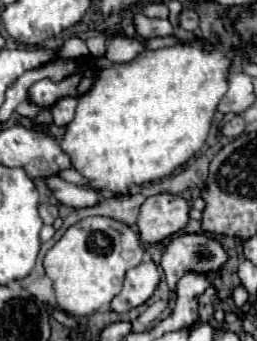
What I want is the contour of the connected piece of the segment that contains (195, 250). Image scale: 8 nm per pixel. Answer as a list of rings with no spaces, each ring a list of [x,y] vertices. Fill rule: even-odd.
[[[183,234],[171,238],[167,244],[161,268],[165,272],[165,280],[171,290],[175,290],[177,280],[189,272],[201,272],[201,274],[217,274],[221,266],[227,262],[227,252],[223,246],[215,240],[213,234]]]

